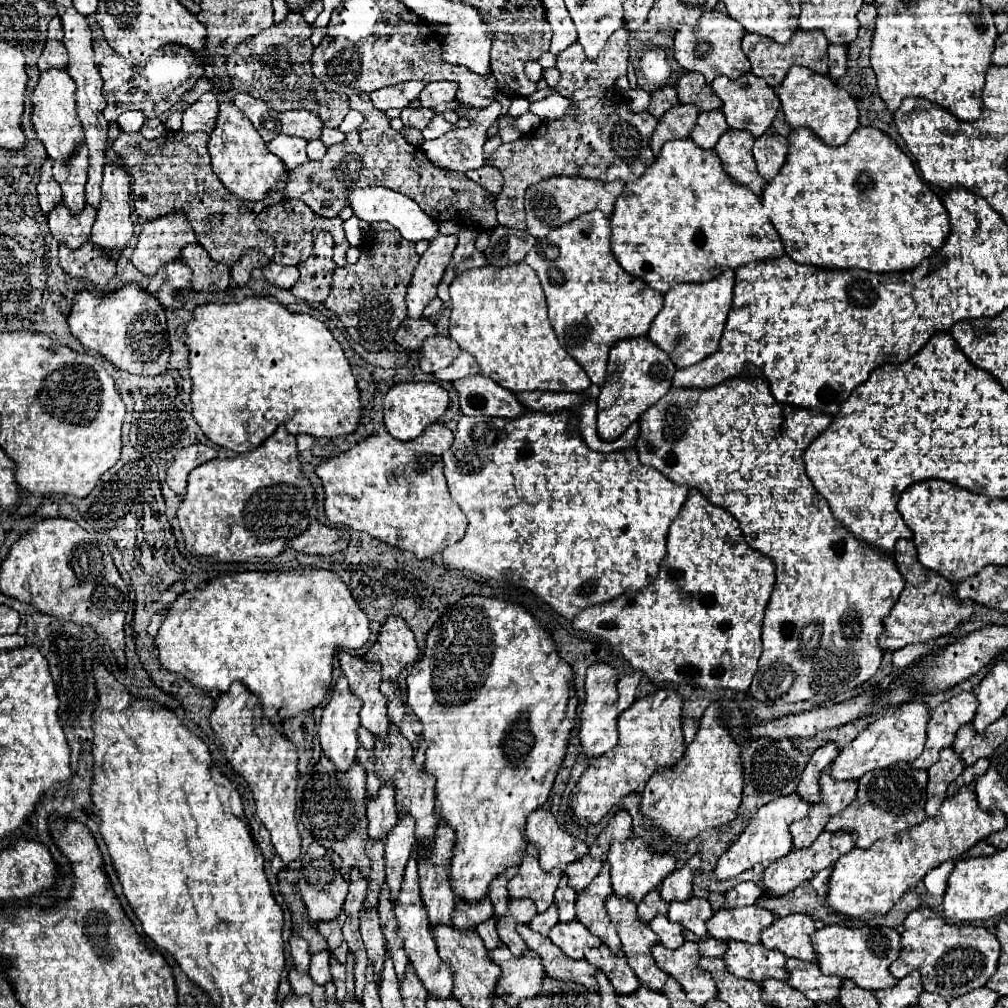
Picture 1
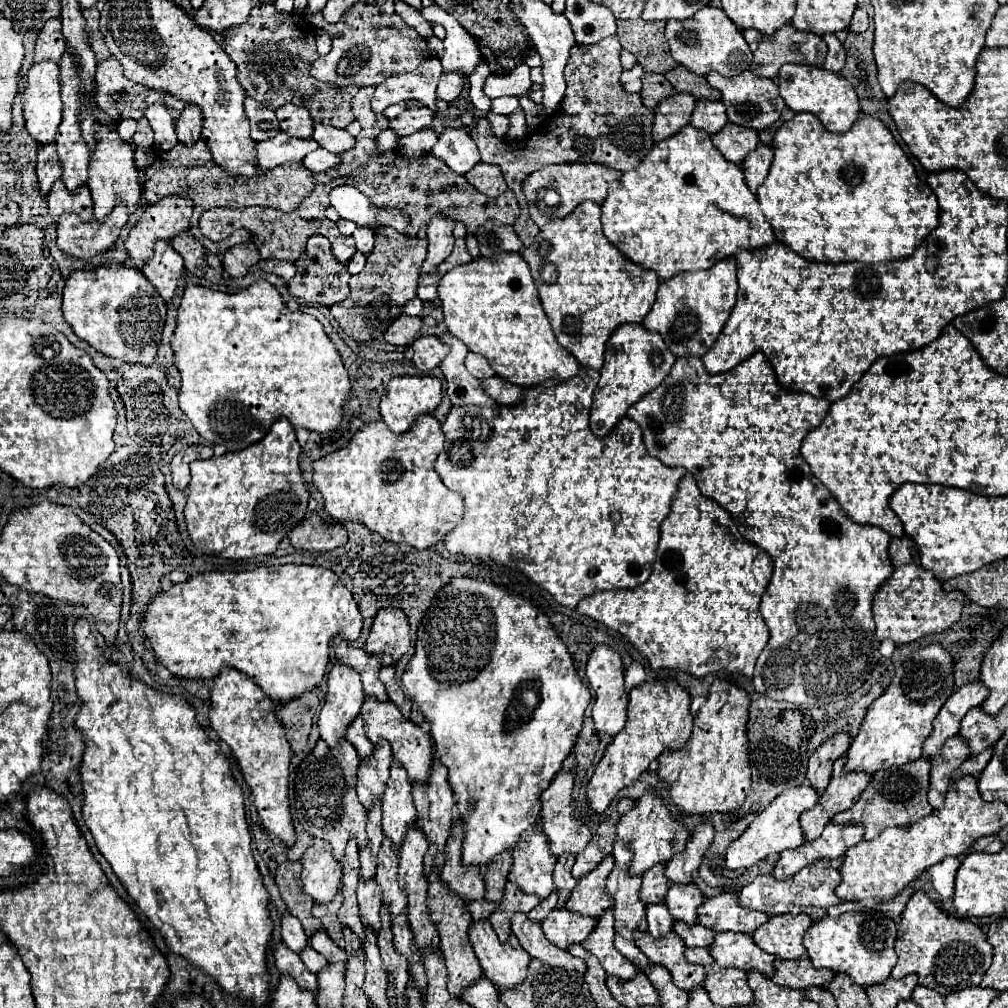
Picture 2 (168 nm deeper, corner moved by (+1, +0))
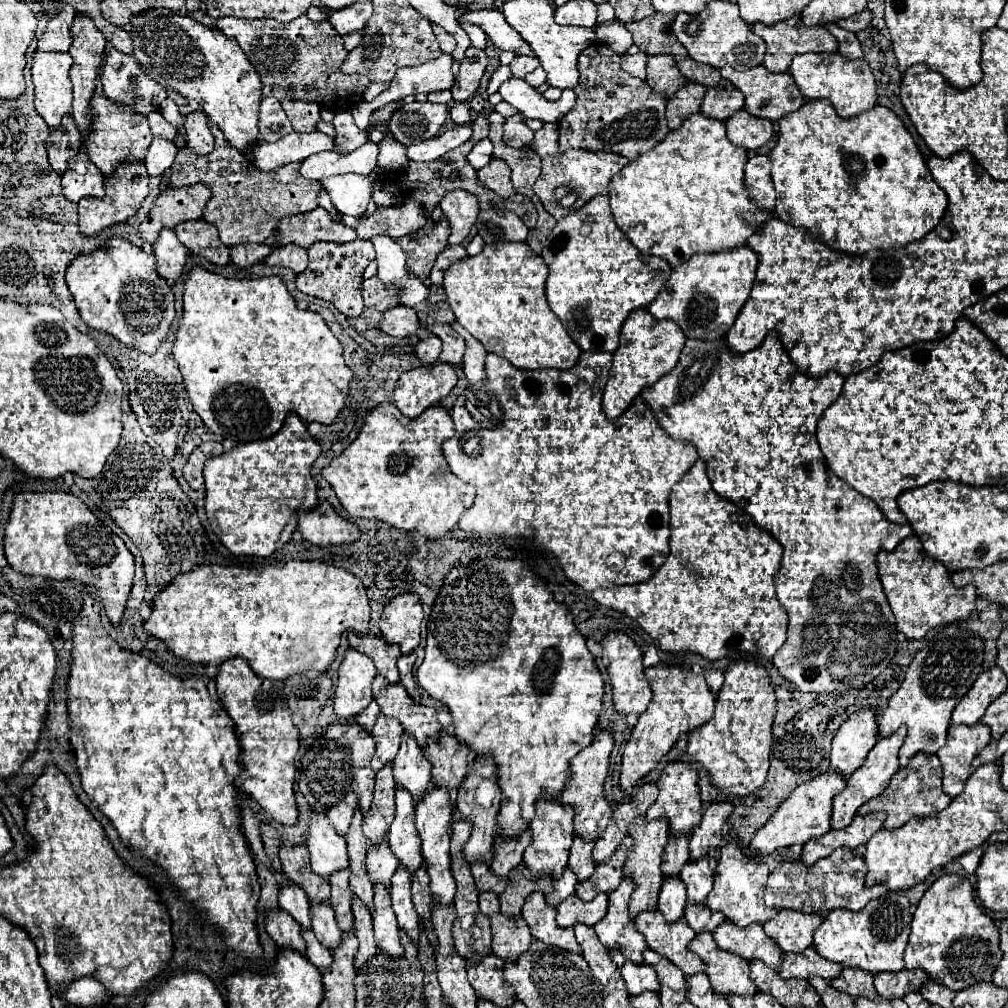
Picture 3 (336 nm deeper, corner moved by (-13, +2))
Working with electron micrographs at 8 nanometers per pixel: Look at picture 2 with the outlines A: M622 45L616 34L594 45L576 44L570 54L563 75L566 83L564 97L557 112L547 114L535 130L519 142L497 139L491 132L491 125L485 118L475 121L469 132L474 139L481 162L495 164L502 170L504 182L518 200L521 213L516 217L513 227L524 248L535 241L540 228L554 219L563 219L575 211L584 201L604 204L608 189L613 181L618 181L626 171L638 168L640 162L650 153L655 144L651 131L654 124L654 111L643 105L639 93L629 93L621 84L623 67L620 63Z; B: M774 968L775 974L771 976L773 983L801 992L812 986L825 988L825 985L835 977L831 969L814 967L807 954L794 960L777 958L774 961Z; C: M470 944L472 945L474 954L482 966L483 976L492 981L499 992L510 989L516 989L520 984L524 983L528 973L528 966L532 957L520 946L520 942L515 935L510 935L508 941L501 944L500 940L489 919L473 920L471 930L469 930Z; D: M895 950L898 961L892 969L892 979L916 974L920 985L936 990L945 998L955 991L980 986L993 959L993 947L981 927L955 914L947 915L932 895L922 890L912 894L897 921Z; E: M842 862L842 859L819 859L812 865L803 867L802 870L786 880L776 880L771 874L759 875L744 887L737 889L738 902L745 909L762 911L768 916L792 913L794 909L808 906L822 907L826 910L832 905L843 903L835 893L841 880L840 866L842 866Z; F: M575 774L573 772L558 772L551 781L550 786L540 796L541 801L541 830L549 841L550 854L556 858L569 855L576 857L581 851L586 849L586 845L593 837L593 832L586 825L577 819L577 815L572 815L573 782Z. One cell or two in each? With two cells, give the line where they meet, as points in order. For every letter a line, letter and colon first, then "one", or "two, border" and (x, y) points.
A: two, border (622, 173), (591, 162), (548, 164), (534, 170), (521, 185), (529, 217), (539, 228)
B: one
C: one
D: one
E: one
F: one

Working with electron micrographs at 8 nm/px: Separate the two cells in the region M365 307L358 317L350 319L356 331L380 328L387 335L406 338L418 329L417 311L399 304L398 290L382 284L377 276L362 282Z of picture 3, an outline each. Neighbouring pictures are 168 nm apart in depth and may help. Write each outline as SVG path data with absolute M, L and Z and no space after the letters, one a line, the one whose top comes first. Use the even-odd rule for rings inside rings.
M377 276L363 280L362 296L365 307L361 315L350 319L356 331L379 328L382 315L399 304L398 290L382 284Z
M398 304L382 315L379 328L387 335L398 338L413 336L420 326L416 313L414 308Z

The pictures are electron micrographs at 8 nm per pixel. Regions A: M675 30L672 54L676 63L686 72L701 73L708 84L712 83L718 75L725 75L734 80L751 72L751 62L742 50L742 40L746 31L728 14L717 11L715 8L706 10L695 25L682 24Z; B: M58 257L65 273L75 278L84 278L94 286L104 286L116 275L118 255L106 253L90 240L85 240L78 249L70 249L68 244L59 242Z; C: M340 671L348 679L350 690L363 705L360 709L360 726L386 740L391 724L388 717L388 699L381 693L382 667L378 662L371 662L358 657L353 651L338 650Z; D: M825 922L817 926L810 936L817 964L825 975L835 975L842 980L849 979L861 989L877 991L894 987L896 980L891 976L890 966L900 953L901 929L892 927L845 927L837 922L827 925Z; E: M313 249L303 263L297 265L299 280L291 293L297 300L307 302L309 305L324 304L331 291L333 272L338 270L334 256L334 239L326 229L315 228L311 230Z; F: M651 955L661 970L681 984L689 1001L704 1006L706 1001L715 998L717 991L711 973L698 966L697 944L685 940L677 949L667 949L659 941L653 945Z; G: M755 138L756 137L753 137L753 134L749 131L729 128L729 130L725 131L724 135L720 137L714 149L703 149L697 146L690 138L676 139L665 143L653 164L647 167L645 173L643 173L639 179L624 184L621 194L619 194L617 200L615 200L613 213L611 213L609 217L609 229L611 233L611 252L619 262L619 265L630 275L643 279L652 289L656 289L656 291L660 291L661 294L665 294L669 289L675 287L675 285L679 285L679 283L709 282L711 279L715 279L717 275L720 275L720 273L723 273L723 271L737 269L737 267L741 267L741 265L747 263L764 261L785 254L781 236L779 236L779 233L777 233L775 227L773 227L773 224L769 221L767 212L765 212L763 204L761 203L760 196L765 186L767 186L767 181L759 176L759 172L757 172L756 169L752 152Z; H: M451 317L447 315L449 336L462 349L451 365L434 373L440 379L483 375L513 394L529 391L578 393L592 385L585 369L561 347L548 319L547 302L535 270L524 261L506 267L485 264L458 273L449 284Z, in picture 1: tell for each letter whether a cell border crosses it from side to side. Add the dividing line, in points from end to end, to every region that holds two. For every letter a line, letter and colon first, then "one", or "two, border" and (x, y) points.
A: one
B: one
C: one
D: one
E: one
F: one
G: two, border (713, 150), (716, 152), (722, 168), (733, 179), (746, 185), (759, 196)
H: two, border (462, 350), (466, 350), (474, 358), (480, 373)

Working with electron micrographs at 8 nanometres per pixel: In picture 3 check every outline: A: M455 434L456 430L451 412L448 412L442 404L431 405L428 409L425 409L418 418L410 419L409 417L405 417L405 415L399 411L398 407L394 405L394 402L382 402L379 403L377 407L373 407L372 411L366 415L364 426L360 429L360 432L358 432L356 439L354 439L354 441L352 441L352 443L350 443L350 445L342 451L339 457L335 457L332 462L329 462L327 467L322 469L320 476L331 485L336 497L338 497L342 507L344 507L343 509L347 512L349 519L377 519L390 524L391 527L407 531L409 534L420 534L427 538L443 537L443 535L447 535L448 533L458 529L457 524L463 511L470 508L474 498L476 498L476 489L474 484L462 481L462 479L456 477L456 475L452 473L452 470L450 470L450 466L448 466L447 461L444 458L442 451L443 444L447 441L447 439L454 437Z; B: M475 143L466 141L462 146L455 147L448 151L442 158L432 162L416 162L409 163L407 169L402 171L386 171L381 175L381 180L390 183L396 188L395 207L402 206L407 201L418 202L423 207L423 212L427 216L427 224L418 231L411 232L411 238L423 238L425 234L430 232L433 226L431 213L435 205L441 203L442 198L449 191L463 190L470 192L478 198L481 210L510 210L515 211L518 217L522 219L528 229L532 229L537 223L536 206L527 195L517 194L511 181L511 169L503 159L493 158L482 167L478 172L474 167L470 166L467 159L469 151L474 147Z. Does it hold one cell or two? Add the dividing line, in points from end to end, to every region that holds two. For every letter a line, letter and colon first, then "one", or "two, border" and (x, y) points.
A: one
B: two, border (477, 172), (477, 177), (486, 186), (504, 198), (516, 194)

